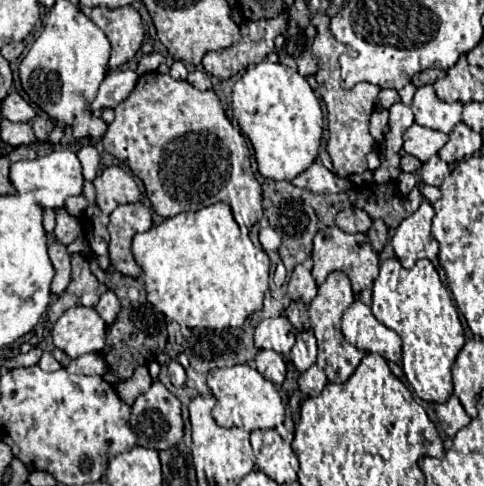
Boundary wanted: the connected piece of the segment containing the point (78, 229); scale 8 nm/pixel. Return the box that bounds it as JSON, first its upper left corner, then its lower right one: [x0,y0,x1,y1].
[54,208,84,244]

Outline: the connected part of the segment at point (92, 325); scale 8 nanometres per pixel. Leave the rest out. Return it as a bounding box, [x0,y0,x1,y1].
[52,306,106,358]

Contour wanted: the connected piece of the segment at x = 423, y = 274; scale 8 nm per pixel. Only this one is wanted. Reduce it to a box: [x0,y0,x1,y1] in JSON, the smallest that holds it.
[371,258,466,404]

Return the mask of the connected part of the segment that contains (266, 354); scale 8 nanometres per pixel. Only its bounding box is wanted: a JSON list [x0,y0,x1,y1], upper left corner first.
[256,350,286,386]

